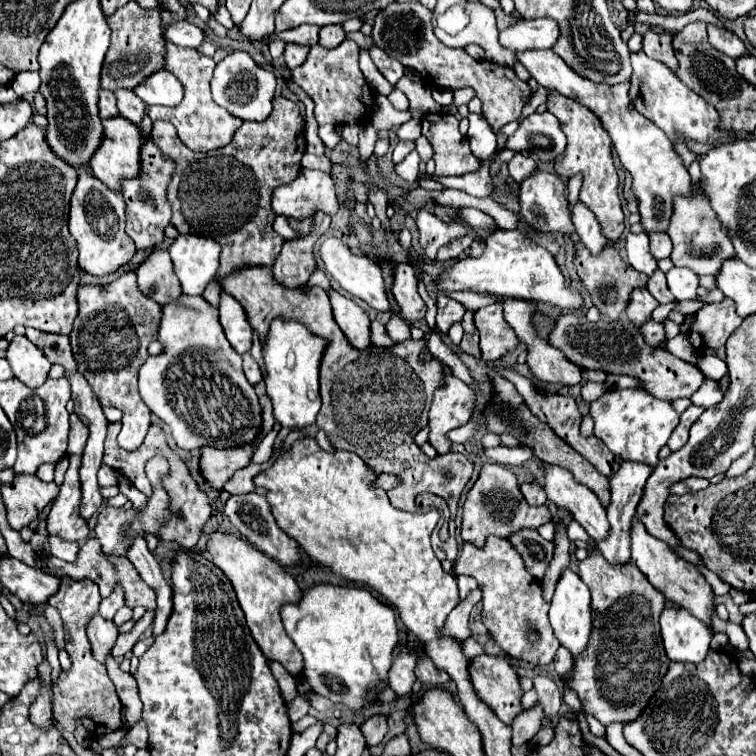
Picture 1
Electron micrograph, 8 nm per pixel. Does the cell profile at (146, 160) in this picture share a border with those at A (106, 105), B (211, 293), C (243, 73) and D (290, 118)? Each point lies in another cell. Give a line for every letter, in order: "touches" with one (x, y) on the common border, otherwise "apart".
A: apart
B: apart
C: apart
D: touches (172, 174)

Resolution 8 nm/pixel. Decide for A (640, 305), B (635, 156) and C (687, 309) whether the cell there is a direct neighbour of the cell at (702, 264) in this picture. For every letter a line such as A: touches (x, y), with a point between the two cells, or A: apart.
A: apart
B: touches (674, 204)
C: apart

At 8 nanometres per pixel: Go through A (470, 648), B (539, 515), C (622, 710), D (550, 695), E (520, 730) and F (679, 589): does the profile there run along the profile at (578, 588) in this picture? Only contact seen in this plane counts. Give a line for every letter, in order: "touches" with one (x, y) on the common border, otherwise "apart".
A: apart
B: apart
C: touches (590, 612)
D: apart
E: apart
F: apart

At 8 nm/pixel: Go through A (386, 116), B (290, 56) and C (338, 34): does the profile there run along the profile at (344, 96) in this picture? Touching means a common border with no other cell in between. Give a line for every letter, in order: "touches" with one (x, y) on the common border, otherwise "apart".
A: touches (374, 99)
B: touches (304, 60)
C: touches (333, 47)

